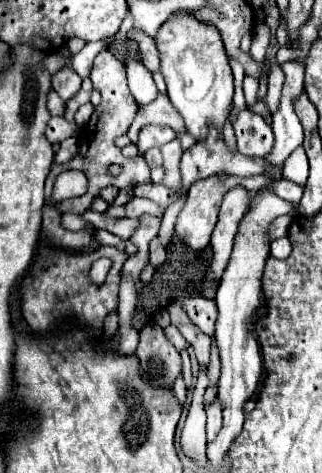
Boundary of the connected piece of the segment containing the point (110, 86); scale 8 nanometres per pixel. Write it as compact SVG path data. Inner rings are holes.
M105 49L105 51L101 51L95 57L95 65L91 69L91 81L93 81L93 87L101 93L101 103L99 103L99 107L95 107L95 113L91 115L91 119L87 123L89 127L87 127L85 135L79 137L79 141L81 141L79 153L65 165L53 165L53 167L67 167L67 169L83 171L87 175L89 189L87 189L85 195L77 197L77 199L67 199L67 201L59 203L57 207L63 213L85 213L85 211L89 211L91 205L93 205L93 199L99 197L99 191L103 187L115 185L119 189L125 189L127 185L137 185L137 183L151 181L147 163L143 159L127 159L127 157L123 157L121 149L115 147L115 143L113 143L115 137L127 133L127 129L133 123L135 113L137 113L137 103L135 103L135 99L133 99L133 95L131 95L131 91L127 87L125 65L121 65L121 61L117 61L115 55ZM111 165L119 165L121 173L119 175L111 175L109 173Z

